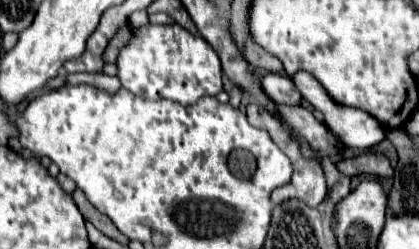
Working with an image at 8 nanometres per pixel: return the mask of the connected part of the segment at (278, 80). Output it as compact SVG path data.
M264 74L262 80L260 80L260 86L262 86L262 92L268 94L268 98L274 102L274 104L298 104L302 100L302 96L298 94L294 82L288 78L288 76L282 76L282 74Z

